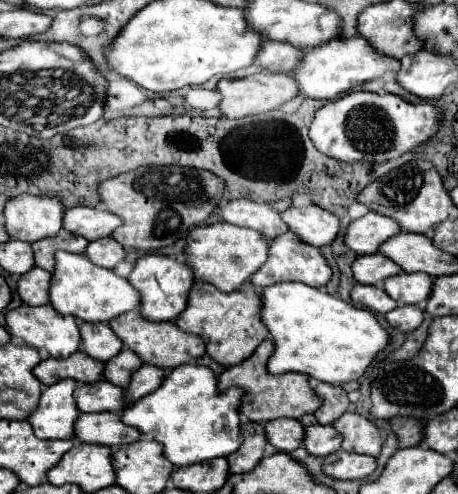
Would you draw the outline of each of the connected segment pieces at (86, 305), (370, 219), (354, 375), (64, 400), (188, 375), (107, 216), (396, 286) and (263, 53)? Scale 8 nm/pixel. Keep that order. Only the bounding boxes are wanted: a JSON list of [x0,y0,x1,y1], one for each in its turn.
[[50,252,138,322],[344,212,400,256],[260,282,390,384],[28,380,80,440],[122,364,240,468],[62,206,122,240],[382,272,434,308],[258,40,302,72]]

